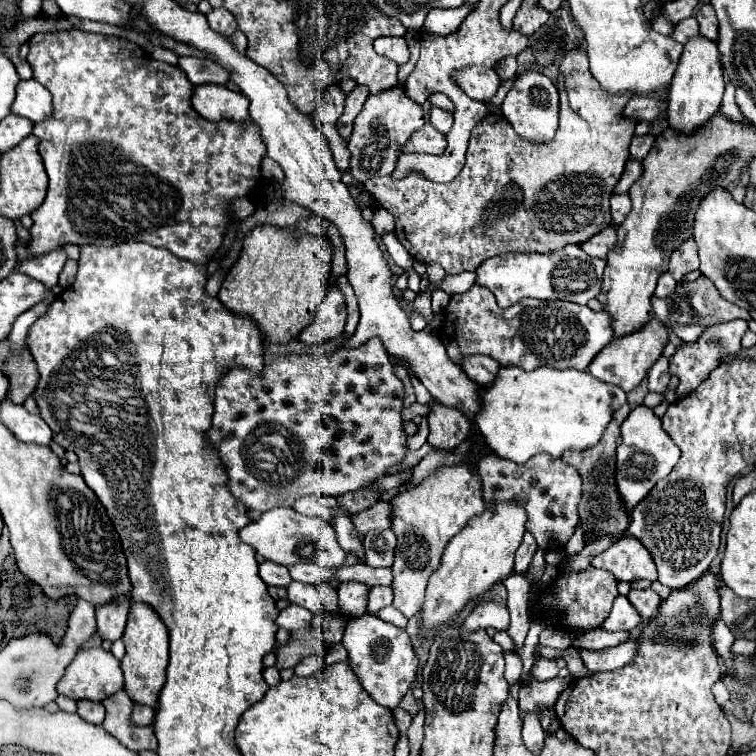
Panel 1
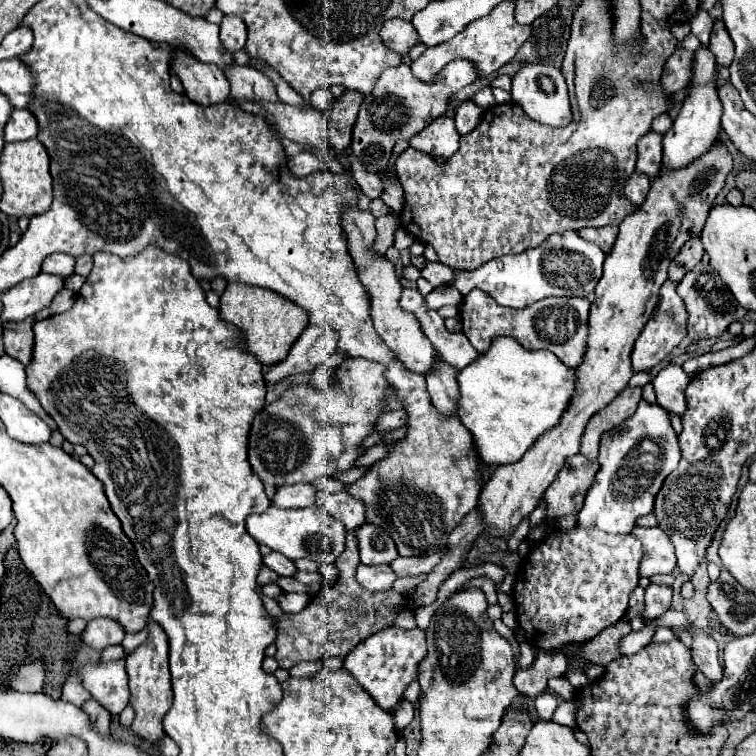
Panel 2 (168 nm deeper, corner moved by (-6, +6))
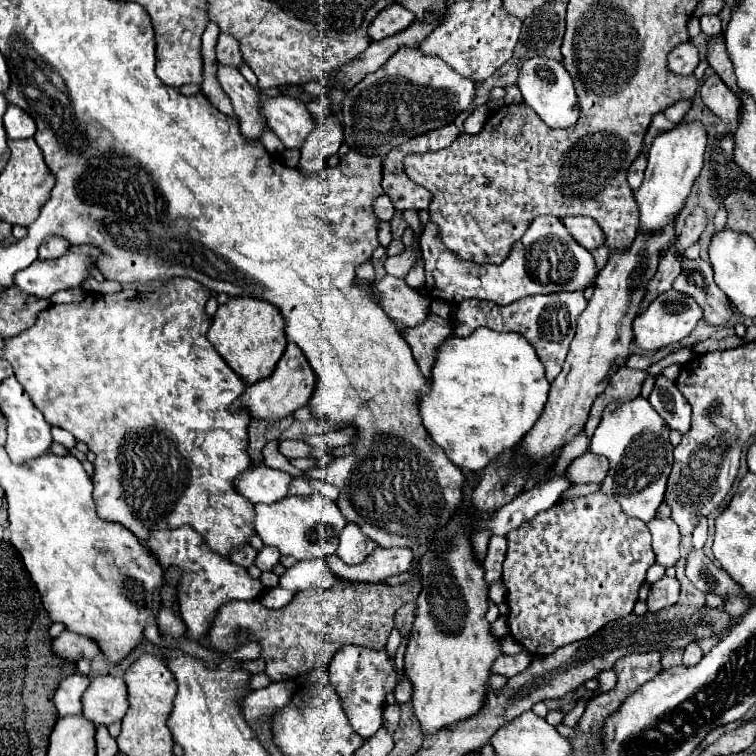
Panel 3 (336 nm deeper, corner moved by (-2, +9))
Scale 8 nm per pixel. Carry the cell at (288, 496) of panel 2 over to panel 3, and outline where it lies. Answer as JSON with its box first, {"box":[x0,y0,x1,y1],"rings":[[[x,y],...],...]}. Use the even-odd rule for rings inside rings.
{"box":[235,464,291,504],"rings":[[[253,464],[249,472],[243,472],[241,478],[235,480],[235,490],[249,498],[251,504],[273,504],[289,494],[289,482],[291,476],[287,472]]]}

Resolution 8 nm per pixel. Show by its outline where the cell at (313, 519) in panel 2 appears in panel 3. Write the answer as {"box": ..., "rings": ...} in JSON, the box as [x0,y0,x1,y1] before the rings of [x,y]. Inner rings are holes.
{"box":[253,494,347,560],"rings":[[[321,494],[287,496],[283,502],[255,504],[253,530],[259,534],[263,544],[275,546],[281,554],[289,554],[297,560],[333,556],[339,544],[339,534],[345,526],[347,518],[343,518],[339,506]]]}

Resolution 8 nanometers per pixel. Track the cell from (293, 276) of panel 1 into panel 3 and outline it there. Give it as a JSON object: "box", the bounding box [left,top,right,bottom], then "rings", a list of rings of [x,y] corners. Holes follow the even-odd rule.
{"box":[207,298,287,386],"rings":[[[229,298],[227,304],[217,308],[207,336],[213,348],[231,366],[231,370],[235,370],[235,374],[239,374],[241,380],[245,380],[245,384],[251,386],[267,378],[279,362],[287,346],[283,326],[285,320],[275,306],[255,298]]]}

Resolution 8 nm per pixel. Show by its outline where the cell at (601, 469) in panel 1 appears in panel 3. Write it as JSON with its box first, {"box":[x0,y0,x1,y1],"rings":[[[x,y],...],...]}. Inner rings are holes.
{"box":[585,366,647,436],"rings":[[[621,366],[617,370],[615,376],[611,376],[609,380],[609,386],[603,394],[599,394],[599,398],[593,402],[591,406],[591,414],[589,414],[589,420],[585,424],[585,432],[587,436],[593,436],[599,420],[601,420],[601,414],[603,414],[603,408],[613,402],[613,400],[633,400],[641,394],[641,384],[645,382],[647,378],[647,370],[631,370],[631,368],[625,368]]]}

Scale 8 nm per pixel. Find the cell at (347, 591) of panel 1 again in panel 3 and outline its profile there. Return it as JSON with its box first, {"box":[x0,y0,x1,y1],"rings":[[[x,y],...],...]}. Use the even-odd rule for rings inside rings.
{"box":[327,548,413,584],"rings":[[[375,548],[365,562],[354,566],[347,566],[343,562],[339,562],[336,555],[329,556],[327,562],[331,566],[331,570],[351,582],[369,582],[369,584],[377,584],[383,578],[395,576],[395,574],[403,574],[411,568],[413,562],[413,552],[407,548]]]}

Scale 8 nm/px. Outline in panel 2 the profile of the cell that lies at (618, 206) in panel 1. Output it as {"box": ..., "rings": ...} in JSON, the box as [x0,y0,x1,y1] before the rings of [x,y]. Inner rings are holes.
{"box":[625,173,649,205],"rings":[[[633,173],[633,175],[627,179],[625,197],[627,197],[633,205],[641,205],[643,199],[647,197],[647,191],[649,191],[649,177],[647,177],[647,175],[643,175],[643,173]]]}

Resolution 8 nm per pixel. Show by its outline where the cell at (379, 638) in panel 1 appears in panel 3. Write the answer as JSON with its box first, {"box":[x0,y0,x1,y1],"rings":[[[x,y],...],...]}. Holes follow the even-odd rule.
{"box":[329,646,397,738],"rings":[[[343,646],[329,664],[329,682],[343,702],[343,710],[361,738],[373,736],[381,728],[385,694],[397,684],[395,664],[387,658],[385,650],[367,650],[361,646]]]}

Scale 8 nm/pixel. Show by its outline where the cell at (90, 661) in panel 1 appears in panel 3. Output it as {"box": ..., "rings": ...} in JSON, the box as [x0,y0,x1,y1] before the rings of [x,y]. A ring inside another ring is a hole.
{"box":[83,676,127,726],"rings":[[[97,676],[83,696],[85,718],[109,726],[121,722],[127,712],[127,688],[119,676]]]}

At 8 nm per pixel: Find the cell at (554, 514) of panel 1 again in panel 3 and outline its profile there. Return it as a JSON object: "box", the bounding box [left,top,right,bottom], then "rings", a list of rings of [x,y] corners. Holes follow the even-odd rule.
{"box":[567,452,609,484],"rings":[[[585,452],[583,456],[575,458],[569,468],[567,468],[567,476],[571,478],[571,484],[587,484],[587,482],[603,482],[603,478],[607,476],[609,470],[609,462],[603,456]]]}

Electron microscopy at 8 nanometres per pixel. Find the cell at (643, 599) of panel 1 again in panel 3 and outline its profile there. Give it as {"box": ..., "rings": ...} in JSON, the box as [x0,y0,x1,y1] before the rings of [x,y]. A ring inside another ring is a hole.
{"box":[647,576,679,612],"rings":[[[663,576],[661,580],[657,580],[655,584],[651,584],[651,590],[649,590],[649,598],[647,598],[647,604],[649,604],[649,612],[657,612],[665,606],[673,606],[679,602],[679,580],[677,578],[669,578],[669,576]]]}

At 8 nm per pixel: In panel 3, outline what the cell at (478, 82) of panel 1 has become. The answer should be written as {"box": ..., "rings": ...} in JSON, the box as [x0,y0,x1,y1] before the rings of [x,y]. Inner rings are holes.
{"box":[341,46,475,156],"rings":[[[419,46],[399,48],[395,56],[391,56],[377,72],[365,76],[353,90],[345,94],[341,108],[345,144],[351,150],[357,150],[367,156],[385,156],[391,148],[419,134],[451,124],[457,118],[457,114],[469,110],[473,98],[475,98],[475,82],[471,78],[463,78],[461,74],[457,74],[439,56],[425,56],[421,54]]]}

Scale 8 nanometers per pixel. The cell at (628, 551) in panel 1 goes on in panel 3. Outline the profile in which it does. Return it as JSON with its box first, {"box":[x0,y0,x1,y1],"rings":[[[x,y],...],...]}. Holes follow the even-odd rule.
{"box":[647,518,681,568],"rings":[[[653,518],[651,522],[647,522],[647,528],[653,536],[653,552],[657,556],[657,562],[665,568],[675,566],[675,562],[679,560],[681,542],[679,526],[675,526],[671,518]]]}

